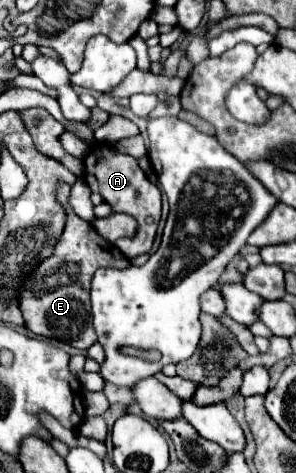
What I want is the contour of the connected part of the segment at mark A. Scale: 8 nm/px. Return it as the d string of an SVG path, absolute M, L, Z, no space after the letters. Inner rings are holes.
M95 143L91 145L87 157L83 159L85 165L85 181L91 187L93 193L99 193L117 213L129 213L139 221L137 235L133 239L119 239L117 247L127 259L133 259L141 253L147 253L153 245L155 231L161 219L161 191L157 185L153 185L147 175L137 165L137 159L119 153L111 145Z

